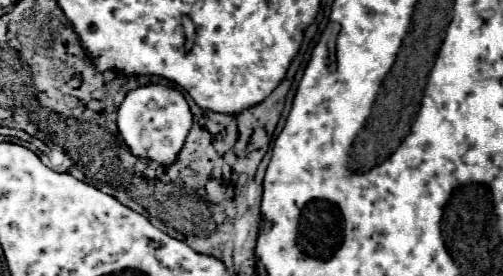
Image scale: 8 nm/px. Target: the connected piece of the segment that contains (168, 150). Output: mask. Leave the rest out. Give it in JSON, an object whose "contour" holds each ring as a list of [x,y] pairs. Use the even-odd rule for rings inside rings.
{"contour":[[[147,85],[131,91],[117,111],[119,135],[135,157],[155,161],[163,167],[177,161],[177,155],[185,143],[185,137],[193,125],[193,115],[185,97],[165,85]]]}

